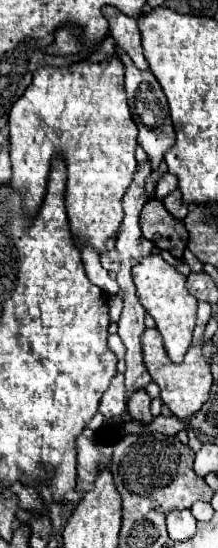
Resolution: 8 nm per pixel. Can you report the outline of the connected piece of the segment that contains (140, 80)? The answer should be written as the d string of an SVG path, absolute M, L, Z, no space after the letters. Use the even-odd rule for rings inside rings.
M117 46L117 54L121 58L121 62L125 64L127 72L125 72L125 92L127 92L127 98L129 98L129 106L131 106L131 114L133 114L133 120L139 128L139 136L137 136L137 142L143 146L143 150L147 152L149 160L151 160L151 168L157 170L165 152L173 146L175 142L175 130L173 130L173 124L171 124L171 118L169 118L169 104L167 104L167 98L163 94L163 88L161 84L157 82L157 78L153 76L151 70L139 70L135 68L135 64L131 62L131 58Z

